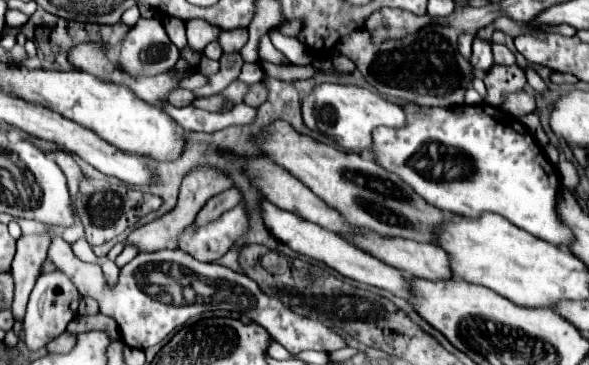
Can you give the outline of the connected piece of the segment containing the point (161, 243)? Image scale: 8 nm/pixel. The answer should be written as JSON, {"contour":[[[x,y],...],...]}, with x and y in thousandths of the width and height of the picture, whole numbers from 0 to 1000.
{"contour":[[[351,455],[351,460],[328,460],[314,482],[314,493],[307,504],[301,564],[287,586],[280,586],[280,592],[260,603],[260,608],[253,608],[253,614],[226,630],[219,641],[219,652],[216,652],[216,663],[226,668],[229,679],[236,679],[236,690],[267,690],[267,685],[280,685],[280,679],[301,679],[301,674],[294,674],[294,652],[301,652],[301,641],[307,641],[307,630],[314,630],[314,619],[324,619],[328,614],[334,581],[345,570],[345,559],[358,537],[375,532],[385,515],[392,515],[392,493],[379,471],[372,471],[372,466],[358,460],[358,455]]]}

